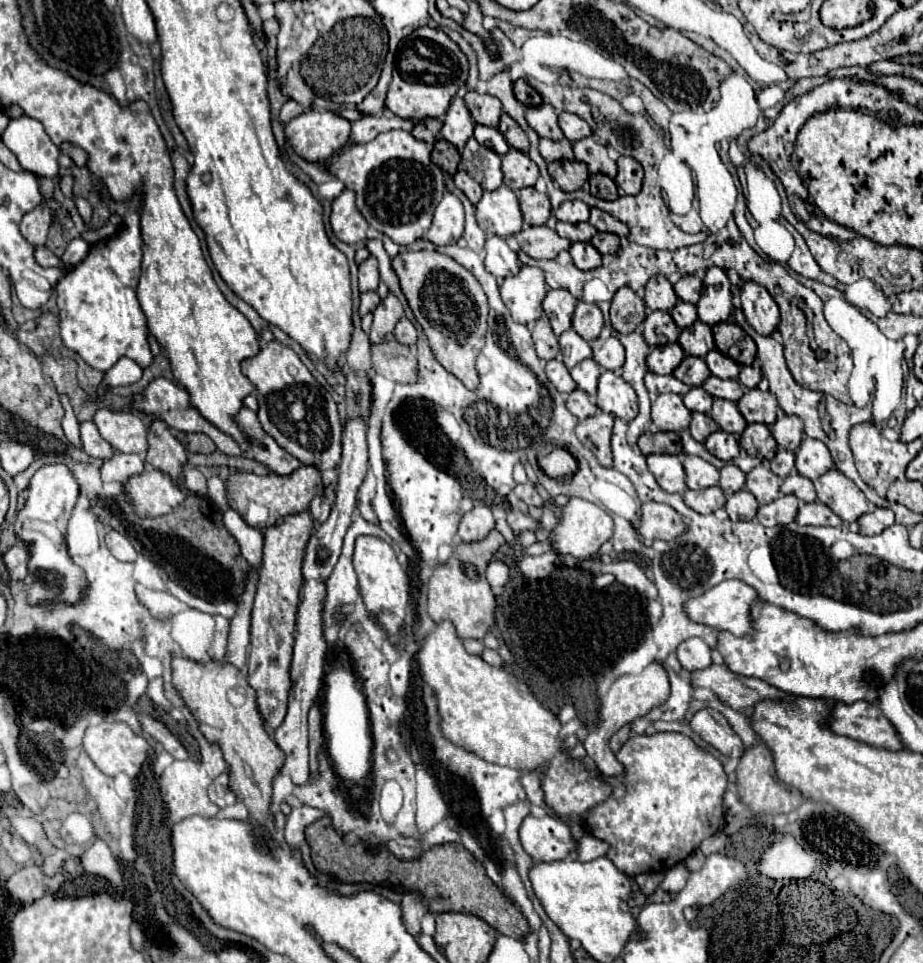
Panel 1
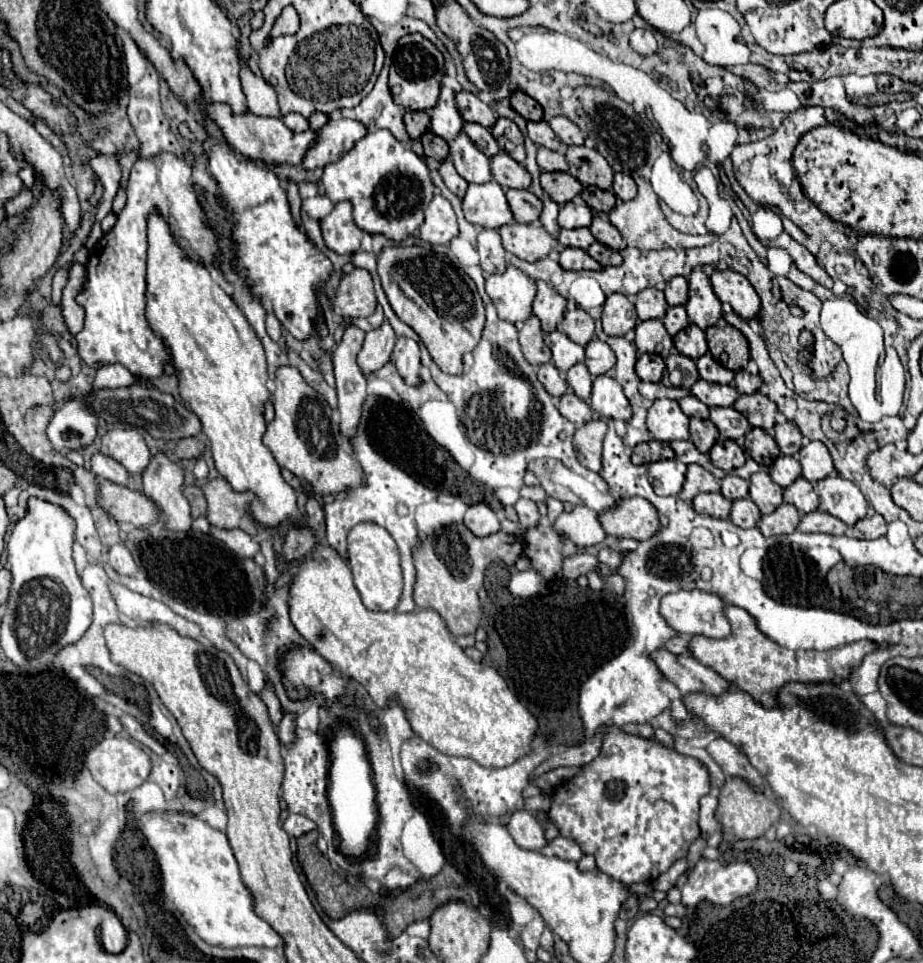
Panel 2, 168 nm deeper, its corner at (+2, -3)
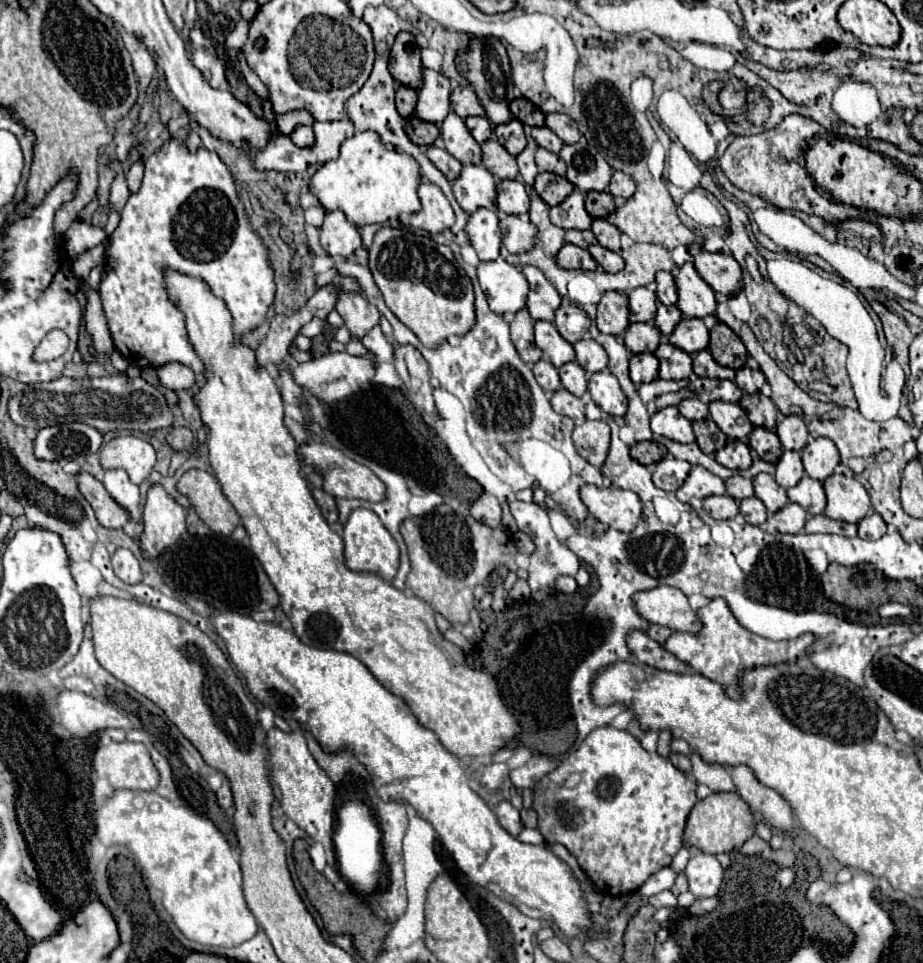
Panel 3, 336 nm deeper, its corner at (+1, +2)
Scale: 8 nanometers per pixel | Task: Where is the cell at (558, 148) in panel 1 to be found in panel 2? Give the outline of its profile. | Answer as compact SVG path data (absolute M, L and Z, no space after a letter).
M538 147L538 165L542 171L566 171L568 163L564 161L564 155L560 151L550 151L544 147Z

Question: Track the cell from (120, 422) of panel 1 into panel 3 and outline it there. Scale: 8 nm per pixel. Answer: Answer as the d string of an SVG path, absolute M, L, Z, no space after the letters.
M115 436L101 448L103 468L125 468L131 482L141 484L155 466L155 448L141 436Z

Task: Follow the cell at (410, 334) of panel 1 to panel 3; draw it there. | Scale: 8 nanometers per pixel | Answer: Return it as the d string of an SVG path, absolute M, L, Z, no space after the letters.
M411 344L399 346L395 350L395 368L407 388L411 402L417 408L423 408L425 412L433 412L435 410L433 394L431 394L433 388L429 384L427 364L421 352L417 352L417 348L413 348Z

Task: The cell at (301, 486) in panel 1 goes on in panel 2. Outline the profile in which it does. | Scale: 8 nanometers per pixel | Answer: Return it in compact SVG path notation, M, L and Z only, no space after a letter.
M216 477L212 481L206 481L202 485L202 491L204 491L204 497L208 501L206 517L208 517L210 525L214 525L218 529L236 529L236 527L240 527L242 531L252 535L252 521L244 513L244 509L248 509L248 497L244 497L244 493L232 493L232 487L228 485L228 481L224 481L224 477Z

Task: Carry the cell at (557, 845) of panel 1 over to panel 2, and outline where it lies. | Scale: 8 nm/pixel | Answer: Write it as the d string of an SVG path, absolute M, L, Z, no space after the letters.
M514 811L510 815L508 821L508 833L512 835L512 839L516 841L518 847L522 849L542 849L546 847L546 839L544 839L544 831L540 827L540 823L532 817L532 813L528 811Z

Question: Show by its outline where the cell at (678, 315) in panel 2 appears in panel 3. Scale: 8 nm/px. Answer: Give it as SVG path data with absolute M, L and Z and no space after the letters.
M659 304L659 310L657 310L657 316L655 316L655 326L659 328L661 334L669 336L673 332L673 328L679 324L681 320L681 310L677 306L663 306Z

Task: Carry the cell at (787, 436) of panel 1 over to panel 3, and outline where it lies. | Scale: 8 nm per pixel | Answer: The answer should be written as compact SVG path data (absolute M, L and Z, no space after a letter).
M785 416L777 424L775 432L777 432L783 448L785 450L795 450L795 452L801 452L803 446L807 444L807 438L809 438L807 426L799 416Z

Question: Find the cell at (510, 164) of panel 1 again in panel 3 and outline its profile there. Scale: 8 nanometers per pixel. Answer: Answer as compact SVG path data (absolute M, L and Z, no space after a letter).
M487 140L481 144L481 152L483 152L483 164L485 168L497 176L499 180L515 180L517 178L517 162L513 156L509 156L509 152L505 152L505 148L501 148L501 144L497 140Z

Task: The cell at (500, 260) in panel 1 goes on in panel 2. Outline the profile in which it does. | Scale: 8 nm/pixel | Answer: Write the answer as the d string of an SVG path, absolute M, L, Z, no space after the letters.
M482 229L478 233L480 267L486 273L502 273L506 269L506 251L496 229Z

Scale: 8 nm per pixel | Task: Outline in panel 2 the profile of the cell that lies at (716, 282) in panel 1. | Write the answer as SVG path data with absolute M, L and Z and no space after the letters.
M700 267L692 269L688 277L688 301L684 307L690 321L704 331L716 325L722 317L722 303L712 291L708 275Z

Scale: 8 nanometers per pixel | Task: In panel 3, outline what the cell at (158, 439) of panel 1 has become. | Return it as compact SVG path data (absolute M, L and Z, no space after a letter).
M151 484L147 490L145 506L143 506L143 520L145 520L145 530L141 536L141 548L147 552L147 558L157 558L167 546L179 540L179 536L185 532L185 510L183 506L167 494L163 484Z

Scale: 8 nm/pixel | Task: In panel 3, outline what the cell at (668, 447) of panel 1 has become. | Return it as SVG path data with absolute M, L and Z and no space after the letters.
M645 440L645 442L637 442L635 446L631 446L633 460L637 460L645 466L659 462L661 458L665 458L665 454L667 454L667 448L661 442L655 442L655 440Z

